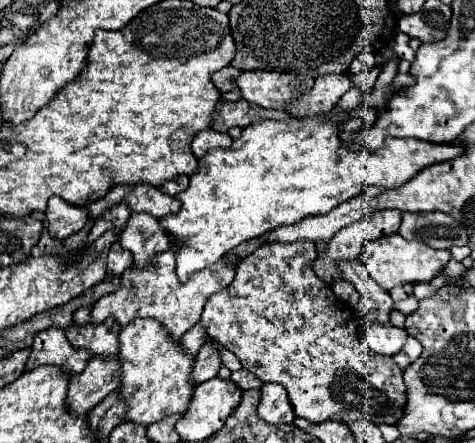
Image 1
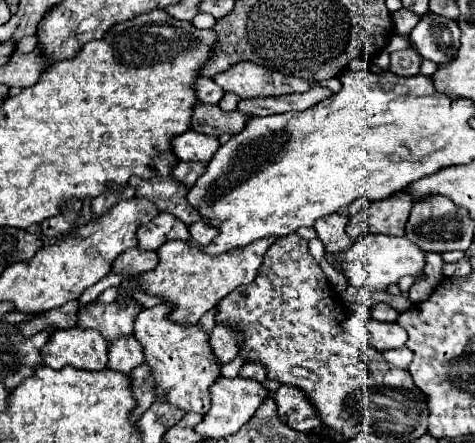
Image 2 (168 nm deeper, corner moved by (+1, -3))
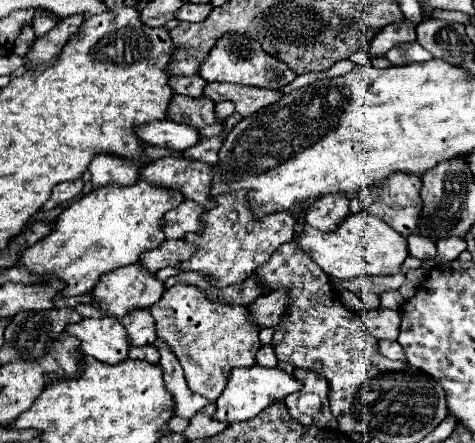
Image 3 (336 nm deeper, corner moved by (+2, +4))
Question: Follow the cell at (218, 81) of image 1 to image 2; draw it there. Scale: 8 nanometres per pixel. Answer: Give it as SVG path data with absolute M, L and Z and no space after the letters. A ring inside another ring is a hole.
M198 77L196 83L194 83L194 89L196 89L196 97L202 103L212 103L214 105L224 97L224 91L210 77ZM214 99L218 99L218 101L214 101Z

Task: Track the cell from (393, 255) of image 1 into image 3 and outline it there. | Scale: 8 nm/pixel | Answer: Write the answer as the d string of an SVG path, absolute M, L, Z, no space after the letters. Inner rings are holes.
M365 210L359 214L345 216L341 224L331 232L321 232L305 222L297 238L297 244L327 276L341 278L341 280L351 280L363 274L387 276L387 274L399 272L403 260L409 256L405 238L397 234L381 218L371 216Z

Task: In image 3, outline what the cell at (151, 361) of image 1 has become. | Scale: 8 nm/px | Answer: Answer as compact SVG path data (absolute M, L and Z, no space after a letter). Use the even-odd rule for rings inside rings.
M179 282L165 290L165 296L151 306L151 314L155 318L157 336L163 338L181 360L189 388L211 402L221 396L233 368L255 364L261 342L259 328L249 320L249 306L209 300L197 286Z

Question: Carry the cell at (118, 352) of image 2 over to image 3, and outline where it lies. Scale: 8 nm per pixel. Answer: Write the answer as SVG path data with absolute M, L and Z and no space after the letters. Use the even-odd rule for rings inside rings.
M133 310L121 320L121 324L129 330L129 340L133 346L153 344L157 338L155 320L149 310Z

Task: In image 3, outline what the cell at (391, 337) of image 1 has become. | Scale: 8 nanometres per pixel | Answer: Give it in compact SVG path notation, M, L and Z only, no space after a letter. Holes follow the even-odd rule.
M377 308L365 314L365 328L377 340L397 340L401 328L401 314L399 310Z

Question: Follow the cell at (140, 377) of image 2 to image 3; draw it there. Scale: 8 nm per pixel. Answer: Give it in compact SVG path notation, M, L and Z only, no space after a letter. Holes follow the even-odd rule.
M147 344L147 346L133 346L129 350L129 358L139 358L139 360L147 360L151 364L159 362L159 352L155 348L155 344Z

